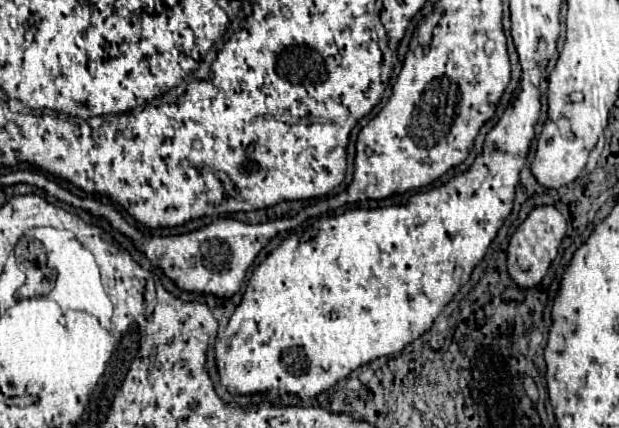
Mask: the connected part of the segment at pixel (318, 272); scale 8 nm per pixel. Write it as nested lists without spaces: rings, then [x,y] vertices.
[[[521,83],[521,91],[519,91],[517,99],[505,109],[501,121],[491,131],[489,139],[485,139],[483,153],[475,159],[475,163],[463,175],[453,177],[449,183],[445,183],[437,189],[429,189],[429,191],[413,195],[409,199],[409,203],[401,205],[401,207],[353,209],[353,211],[345,211],[343,215],[337,215],[337,217],[323,217],[317,223],[313,223],[309,229],[305,229],[301,235],[287,237],[273,253],[269,253],[267,259],[261,261],[261,265],[253,271],[253,277],[251,277],[251,281],[249,281],[249,285],[243,293],[243,299],[241,299],[239,307],[235,309],[235,313],[231,315],[231,319],[225,327],[227,345],[215,345],[217,373],[219,373],[219,381],[225,387],[225,391],[229,391],[231,395],[255,395],[255,393],[263,393],[263,391],[275,391],[275,393],[291,393],[291,395],[297,395],[301,399],[309,399],[309,397],[315,397],[315,395],[327,391],[337,381],[345,379],[351,371],[355,371],[357,367],[361,367],[361,365],[365,365],[365,363],[369,363],[377,357],[401,351],[405,345],[413,343],[427,329],[431,329],[435,317],[453,299],[453,295],[467,283],[473,267],[485,257],[485,253],[487,253],[491,241],[495,239],[497,231],[503,227],[505,219],[513,211],[515,187],[519,183],[519,171],[525,165],[529,145],[535,137],[535,123],[541,115],[541,99],[539,97],[541,97],[539,89],[533,83]]]

